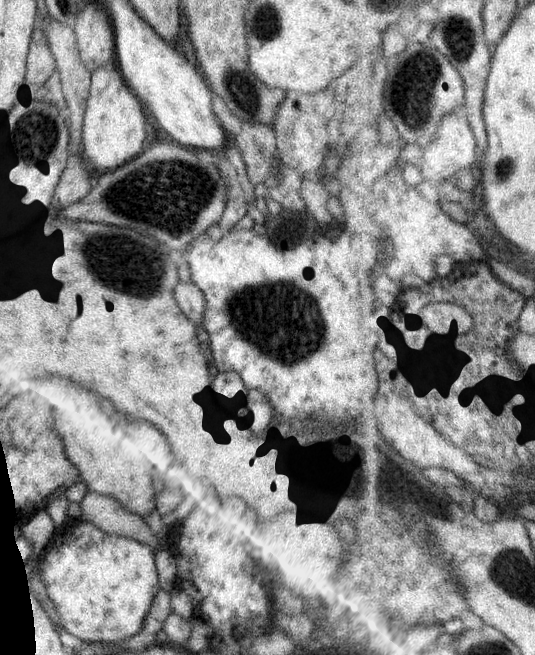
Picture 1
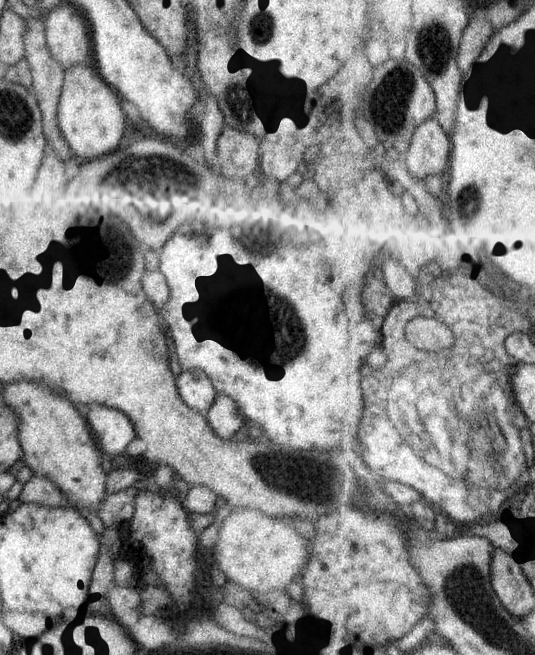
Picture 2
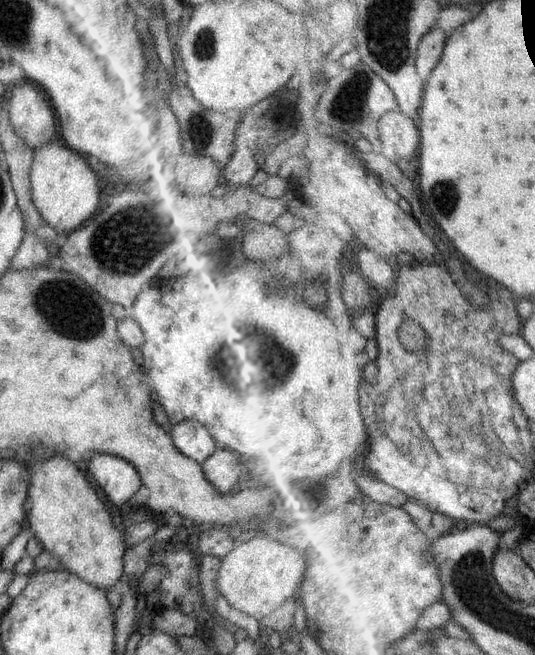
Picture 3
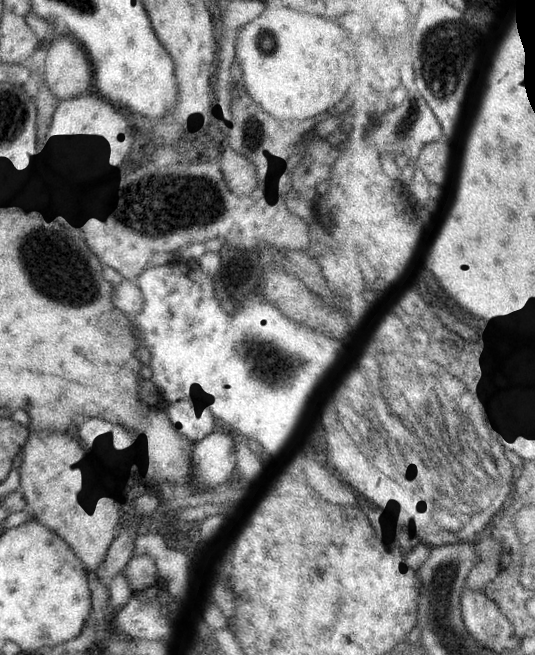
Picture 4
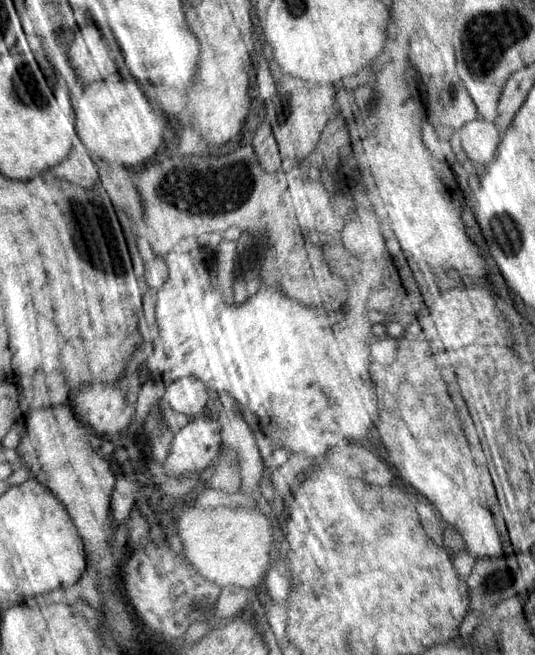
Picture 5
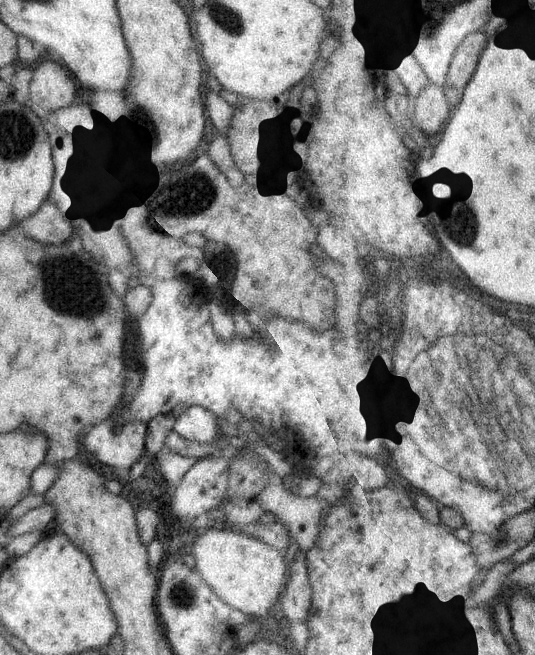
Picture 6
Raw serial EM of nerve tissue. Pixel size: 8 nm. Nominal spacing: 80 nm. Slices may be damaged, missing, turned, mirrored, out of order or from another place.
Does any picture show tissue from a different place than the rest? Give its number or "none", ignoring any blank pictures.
none

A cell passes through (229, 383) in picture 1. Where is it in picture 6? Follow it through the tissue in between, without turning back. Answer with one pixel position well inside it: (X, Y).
(198, 425)

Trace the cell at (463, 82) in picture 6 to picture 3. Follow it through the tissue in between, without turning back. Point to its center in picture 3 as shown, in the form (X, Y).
(432, 46)

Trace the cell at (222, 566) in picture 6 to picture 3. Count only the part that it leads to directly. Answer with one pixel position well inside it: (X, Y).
(259, 576)

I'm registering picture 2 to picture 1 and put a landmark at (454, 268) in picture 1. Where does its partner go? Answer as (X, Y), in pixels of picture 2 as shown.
(445, 285)

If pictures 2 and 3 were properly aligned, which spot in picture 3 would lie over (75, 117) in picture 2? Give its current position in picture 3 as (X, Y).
(52, 188)

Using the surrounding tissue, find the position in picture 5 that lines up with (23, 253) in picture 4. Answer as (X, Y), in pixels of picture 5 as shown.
(80, 218)

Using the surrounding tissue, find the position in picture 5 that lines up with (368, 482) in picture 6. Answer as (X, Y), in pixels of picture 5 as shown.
(363, 473)

